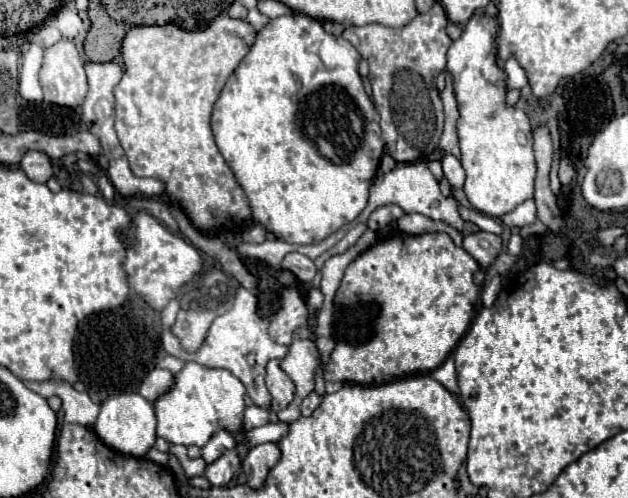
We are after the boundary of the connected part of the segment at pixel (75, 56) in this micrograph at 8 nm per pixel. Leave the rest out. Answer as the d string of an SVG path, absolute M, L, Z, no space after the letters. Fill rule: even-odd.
M68 39L44 49L44 63L40 67L44 101L62 107L78 107L88 91L84 63L76 45Z

